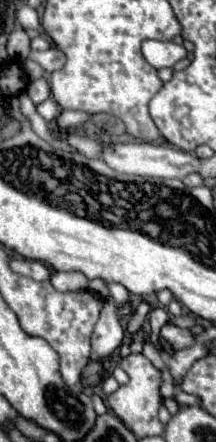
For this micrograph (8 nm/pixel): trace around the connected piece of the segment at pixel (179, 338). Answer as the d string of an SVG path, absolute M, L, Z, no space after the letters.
M164 324L160 335L168 343L172 344L174 350L182 350L182 348L190 348L196 342L196 336L188 330L188 328L178 328L174 324Z

